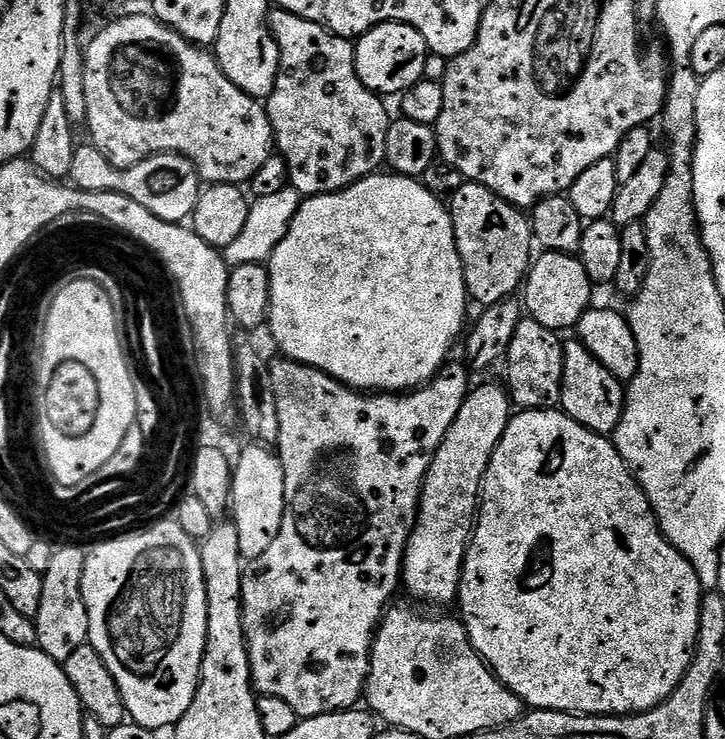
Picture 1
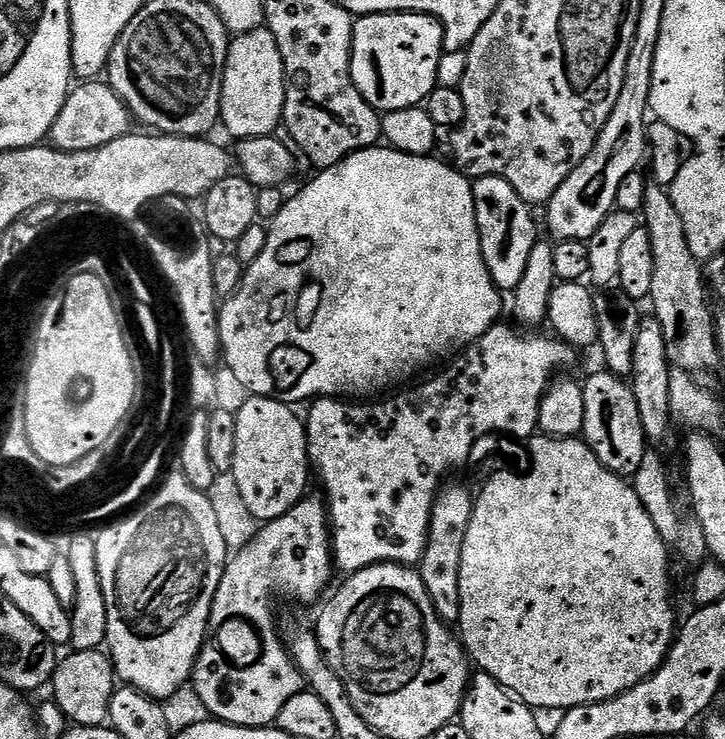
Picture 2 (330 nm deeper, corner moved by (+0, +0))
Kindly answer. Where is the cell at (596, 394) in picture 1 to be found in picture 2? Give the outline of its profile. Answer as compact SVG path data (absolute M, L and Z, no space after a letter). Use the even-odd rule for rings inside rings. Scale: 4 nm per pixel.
M599 370L583 381L586 418L582 439L588 449L616 476L635 477L646 455L644 431L638 422L638 402L634 402L631 387L607 370Z

